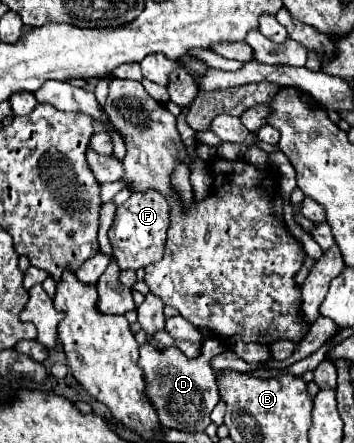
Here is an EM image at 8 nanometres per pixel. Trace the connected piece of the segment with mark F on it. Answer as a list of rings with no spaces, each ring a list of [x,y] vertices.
[[[154,189],[146,193],[132,193],[132,197],[118,207],[114,223],[108,231],[112,249],[114,249],[114,259],[118,261],[120,269],[136,271],[160,261],[164,255],[168,227],[170,227],[170,205],[166,197],[162,197]]]

